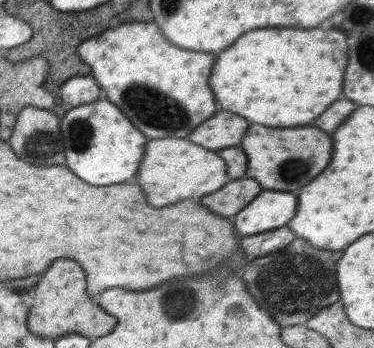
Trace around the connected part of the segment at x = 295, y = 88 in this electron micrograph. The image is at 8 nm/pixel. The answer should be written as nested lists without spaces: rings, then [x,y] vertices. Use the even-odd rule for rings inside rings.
[[[254,29],[222,51],[210,87],[222,109],[272,127],[306,125],[342,93],[348,65],[346,35],[336,29]]]

